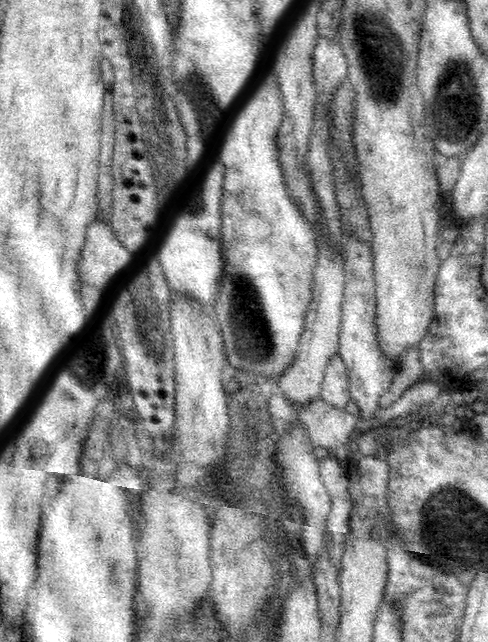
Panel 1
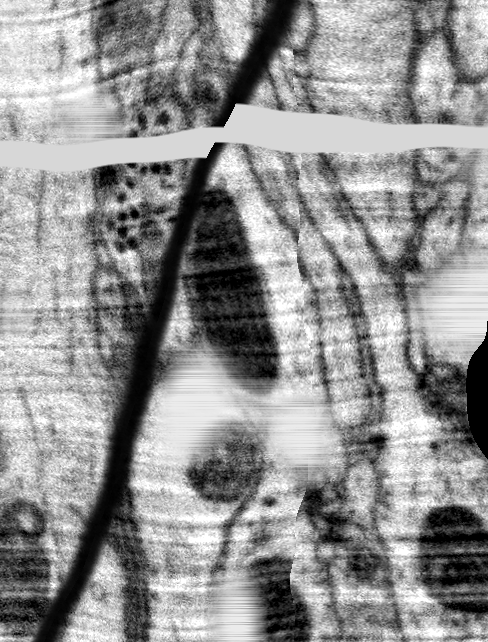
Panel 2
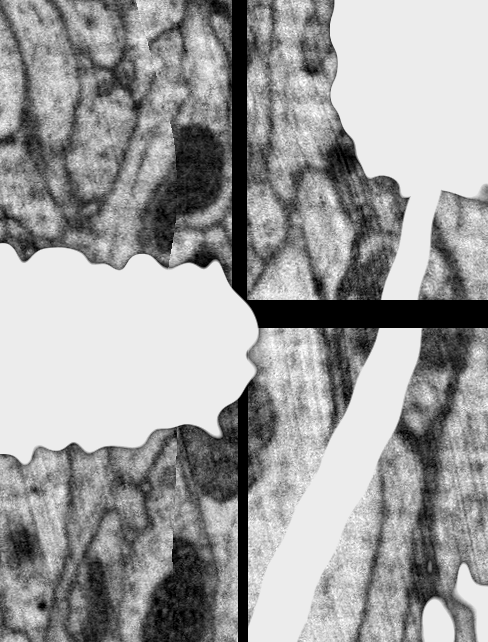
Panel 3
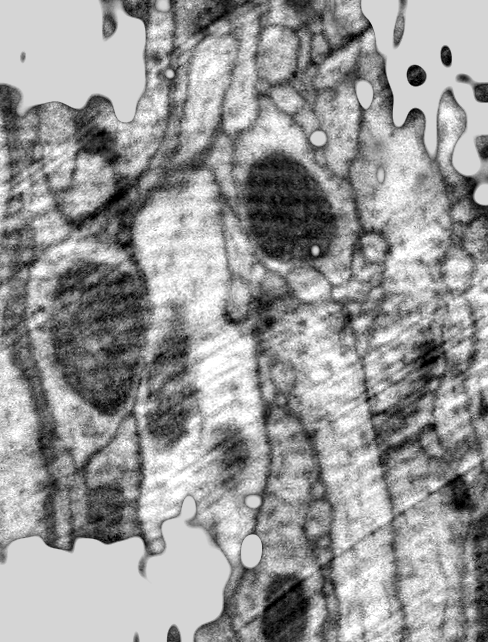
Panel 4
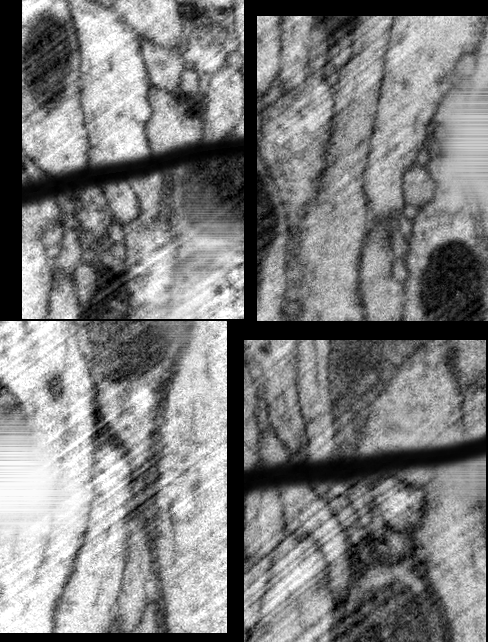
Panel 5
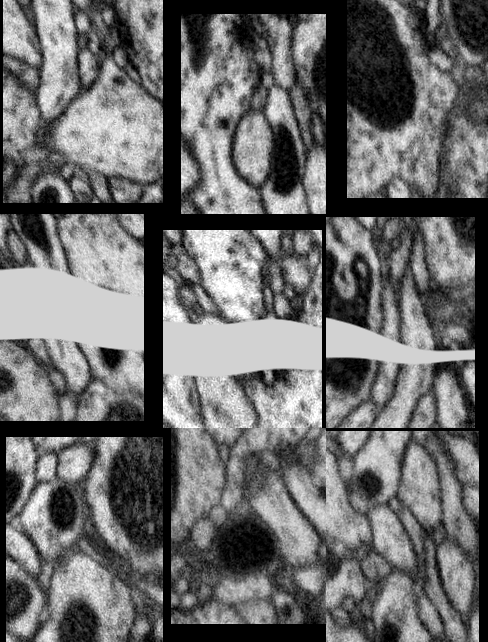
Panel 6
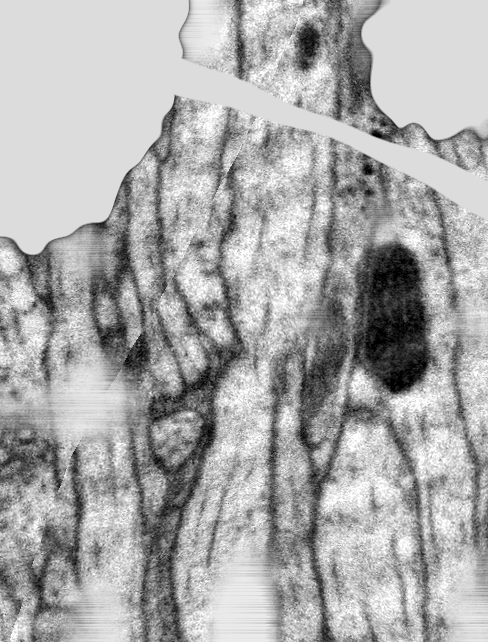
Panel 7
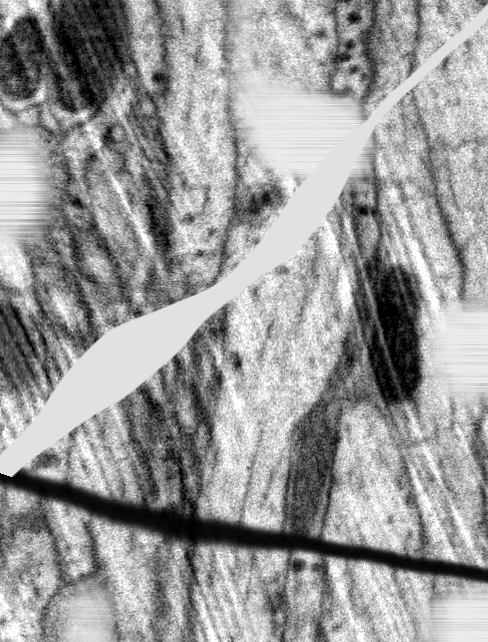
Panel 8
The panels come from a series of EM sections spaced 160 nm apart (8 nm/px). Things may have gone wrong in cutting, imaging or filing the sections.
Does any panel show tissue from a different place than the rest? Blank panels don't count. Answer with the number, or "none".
6

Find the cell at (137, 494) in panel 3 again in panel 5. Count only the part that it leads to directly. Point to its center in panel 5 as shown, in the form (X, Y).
(419, 188)

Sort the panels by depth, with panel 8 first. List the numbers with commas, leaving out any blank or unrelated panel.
8, 7, 1, 2, 3, 5, 4

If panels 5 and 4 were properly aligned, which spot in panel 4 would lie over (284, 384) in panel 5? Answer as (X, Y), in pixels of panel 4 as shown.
(195, 20)

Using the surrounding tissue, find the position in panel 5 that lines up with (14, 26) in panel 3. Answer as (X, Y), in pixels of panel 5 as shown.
(73, 38)

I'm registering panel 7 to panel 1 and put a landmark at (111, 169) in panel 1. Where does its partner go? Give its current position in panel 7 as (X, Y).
(409, 136)

